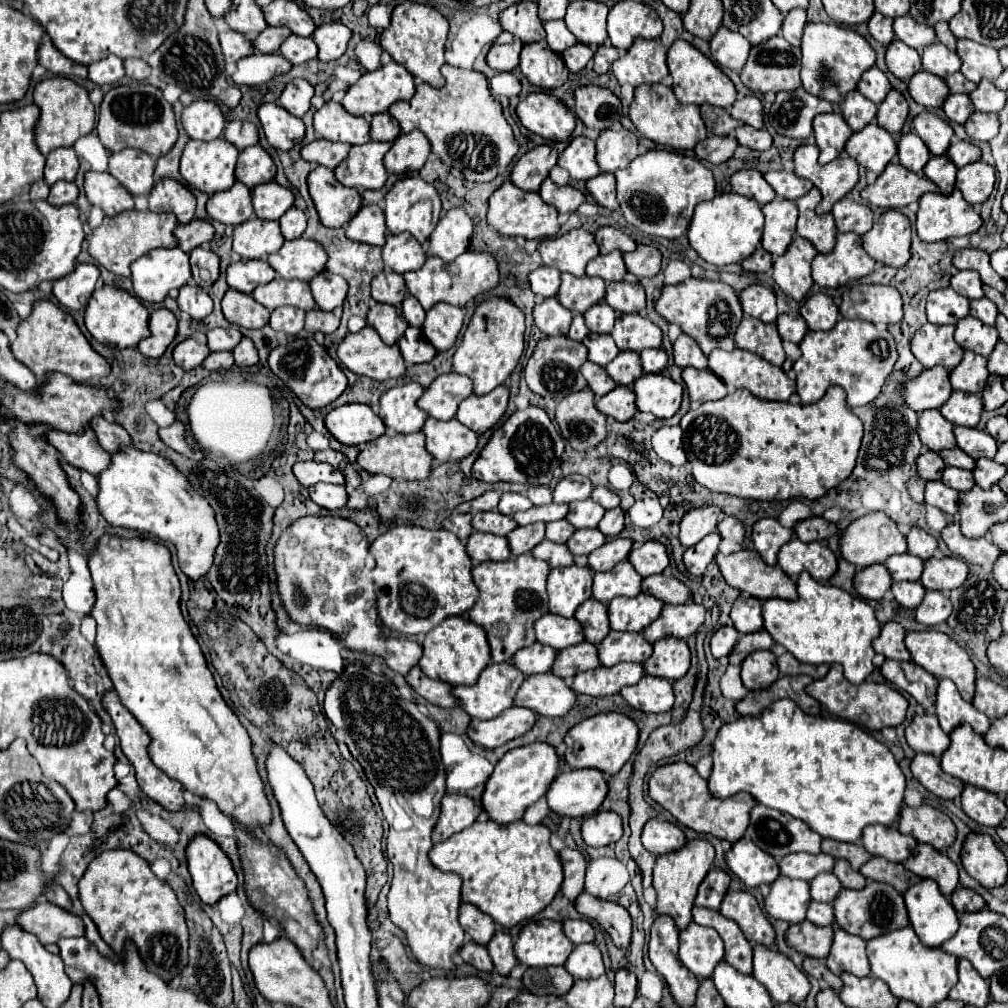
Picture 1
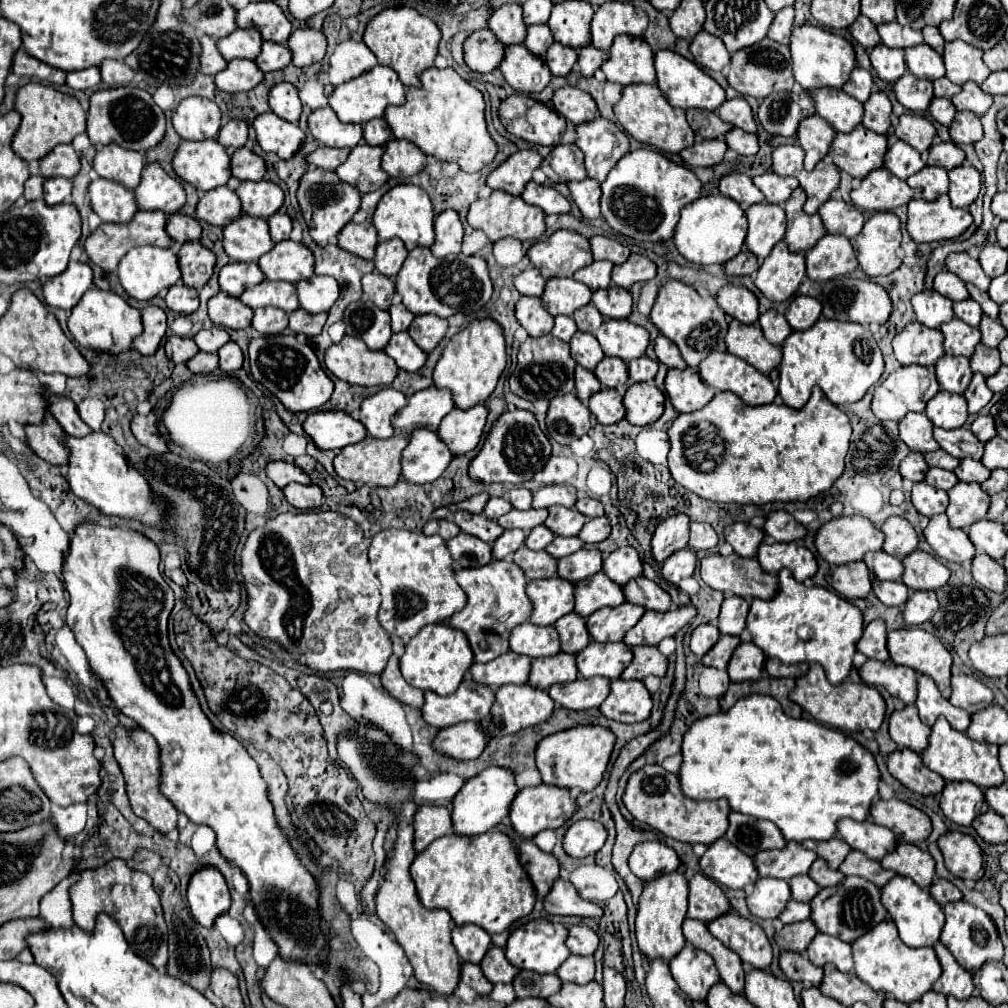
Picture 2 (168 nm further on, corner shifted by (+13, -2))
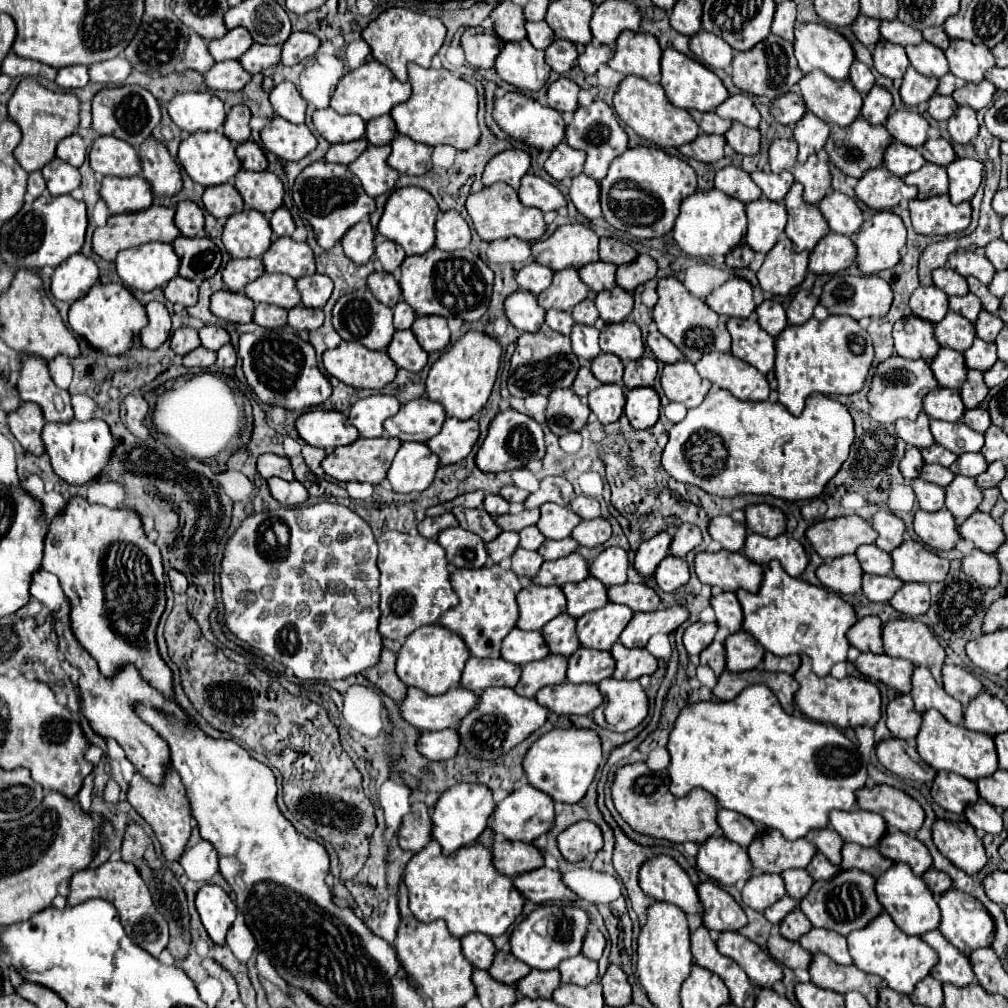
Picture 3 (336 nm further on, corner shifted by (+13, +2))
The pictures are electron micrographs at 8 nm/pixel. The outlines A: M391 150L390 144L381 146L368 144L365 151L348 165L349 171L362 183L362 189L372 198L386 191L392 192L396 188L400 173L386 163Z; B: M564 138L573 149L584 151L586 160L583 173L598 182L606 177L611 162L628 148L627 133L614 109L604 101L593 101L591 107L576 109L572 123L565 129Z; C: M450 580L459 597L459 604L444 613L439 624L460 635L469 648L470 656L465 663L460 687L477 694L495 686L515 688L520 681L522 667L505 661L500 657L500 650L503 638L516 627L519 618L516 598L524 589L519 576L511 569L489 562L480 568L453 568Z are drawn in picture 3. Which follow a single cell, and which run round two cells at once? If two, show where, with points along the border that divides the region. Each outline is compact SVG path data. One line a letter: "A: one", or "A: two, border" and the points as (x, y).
A: one
B: one
C: two, border (470, 656), (485, 657), (499, 656)

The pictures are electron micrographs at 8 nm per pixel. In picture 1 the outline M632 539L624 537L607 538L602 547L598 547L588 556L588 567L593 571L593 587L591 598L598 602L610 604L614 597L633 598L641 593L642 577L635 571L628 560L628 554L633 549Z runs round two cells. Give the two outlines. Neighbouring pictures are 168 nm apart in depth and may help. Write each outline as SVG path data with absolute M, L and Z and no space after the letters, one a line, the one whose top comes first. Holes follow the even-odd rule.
M624 537L607 538L602 547L598 547L588 556L588 567L593 572L603 572L612 569L617 563L628 558L628 554L633 549L632 539Z
M628 558L608 571L593 572L591 598L610 604L614 597L633 598L641 593L642 577Z

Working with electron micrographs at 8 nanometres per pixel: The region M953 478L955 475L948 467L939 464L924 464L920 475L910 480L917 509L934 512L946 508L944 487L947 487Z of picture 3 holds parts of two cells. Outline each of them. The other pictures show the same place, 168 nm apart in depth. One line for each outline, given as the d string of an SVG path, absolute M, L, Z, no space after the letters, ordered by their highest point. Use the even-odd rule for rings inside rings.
M924 464L919 477L928 483L933 483L934 485L939 485L939 487L944 488L953 481L955 475L948 467L944 467L943 465Z
M919 476L910 480L910 485L915 494L917 509L934 512L946 508L944 488L928 483Z

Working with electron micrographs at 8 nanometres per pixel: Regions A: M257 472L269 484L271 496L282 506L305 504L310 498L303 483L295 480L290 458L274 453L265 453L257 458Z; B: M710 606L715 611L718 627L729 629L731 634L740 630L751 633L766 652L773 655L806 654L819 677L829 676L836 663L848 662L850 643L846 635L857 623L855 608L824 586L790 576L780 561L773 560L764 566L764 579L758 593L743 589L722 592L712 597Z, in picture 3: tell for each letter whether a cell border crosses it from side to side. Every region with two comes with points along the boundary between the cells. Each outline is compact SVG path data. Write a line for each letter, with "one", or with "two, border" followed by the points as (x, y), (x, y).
A: two, border (267, 480), (271, 476), (294, 480)
B: two, border (736, 592), (736, 598), (742, 609), (742, 629)

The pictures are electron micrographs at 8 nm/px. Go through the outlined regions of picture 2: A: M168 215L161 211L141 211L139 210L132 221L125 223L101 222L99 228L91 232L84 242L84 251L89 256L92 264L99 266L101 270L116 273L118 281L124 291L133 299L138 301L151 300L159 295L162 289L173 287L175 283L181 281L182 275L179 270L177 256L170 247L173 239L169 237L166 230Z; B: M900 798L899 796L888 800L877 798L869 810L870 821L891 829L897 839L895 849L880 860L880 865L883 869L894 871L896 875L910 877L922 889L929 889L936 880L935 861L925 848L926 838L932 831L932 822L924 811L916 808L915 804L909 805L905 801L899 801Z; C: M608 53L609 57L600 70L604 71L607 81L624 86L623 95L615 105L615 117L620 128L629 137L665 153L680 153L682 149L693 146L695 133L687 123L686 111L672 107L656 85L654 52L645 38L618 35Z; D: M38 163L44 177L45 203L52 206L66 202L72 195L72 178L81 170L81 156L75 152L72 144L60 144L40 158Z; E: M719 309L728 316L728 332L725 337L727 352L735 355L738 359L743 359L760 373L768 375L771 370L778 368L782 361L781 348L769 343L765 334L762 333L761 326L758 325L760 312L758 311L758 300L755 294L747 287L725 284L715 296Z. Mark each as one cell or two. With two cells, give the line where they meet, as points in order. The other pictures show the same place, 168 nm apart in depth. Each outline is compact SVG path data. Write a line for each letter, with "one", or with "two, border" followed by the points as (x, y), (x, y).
A: two, border (169, 248), (149, 244), (135, 246), (120, 259), (116, 272)
B: two, border (897, 842), (912, 842), (924, 847)
C: two, border (655, 84), (634, 83), (624, 86)
D: two, border (44, 178), (56, 175), (71, 178)
E: two, border (729, 319), (736, 319), (744, 324), (757, 324)

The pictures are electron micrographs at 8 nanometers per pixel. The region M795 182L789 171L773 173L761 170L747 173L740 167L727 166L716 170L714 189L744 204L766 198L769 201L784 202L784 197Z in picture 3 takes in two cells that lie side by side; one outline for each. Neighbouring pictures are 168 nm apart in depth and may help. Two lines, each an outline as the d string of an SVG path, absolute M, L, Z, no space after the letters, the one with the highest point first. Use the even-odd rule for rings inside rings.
M727 166L721 170L716 170L714 189L719 189L719 191L744 204L762 198L762 191L751 180L750 173L745 172L740 167Z
M761 170L750 173L751 180L762 191L762 198L769 201L784 202L784 197L795 182L793 174L789 171L773 173L769 170Z

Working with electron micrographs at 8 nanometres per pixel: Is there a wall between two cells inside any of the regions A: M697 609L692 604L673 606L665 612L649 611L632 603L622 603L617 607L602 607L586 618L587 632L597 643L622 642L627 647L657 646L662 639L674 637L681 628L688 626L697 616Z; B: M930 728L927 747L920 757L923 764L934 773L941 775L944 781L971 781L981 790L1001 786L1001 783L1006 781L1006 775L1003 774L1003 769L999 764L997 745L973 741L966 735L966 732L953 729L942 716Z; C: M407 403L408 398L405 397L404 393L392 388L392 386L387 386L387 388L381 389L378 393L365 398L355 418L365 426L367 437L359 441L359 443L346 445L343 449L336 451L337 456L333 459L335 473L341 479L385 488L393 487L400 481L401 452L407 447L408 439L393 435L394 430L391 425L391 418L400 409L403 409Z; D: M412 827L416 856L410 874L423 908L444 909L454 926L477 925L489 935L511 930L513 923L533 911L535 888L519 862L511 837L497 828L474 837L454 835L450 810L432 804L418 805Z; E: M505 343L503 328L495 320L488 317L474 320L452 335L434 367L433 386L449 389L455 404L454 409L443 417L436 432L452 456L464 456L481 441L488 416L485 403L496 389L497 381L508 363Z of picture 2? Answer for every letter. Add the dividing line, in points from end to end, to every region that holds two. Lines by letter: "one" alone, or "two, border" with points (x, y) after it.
A: two, border (645, 609), (636, 623), (624, 635), (622, 642)
B: one
C: two, border (367, 434), (376, 438), (392, 436)
D: two, border (451, 834), (444, 834), (435, 838), (416, 854)
E: two, border (484, 404), (475, 404), (464, 410), (455, 407)

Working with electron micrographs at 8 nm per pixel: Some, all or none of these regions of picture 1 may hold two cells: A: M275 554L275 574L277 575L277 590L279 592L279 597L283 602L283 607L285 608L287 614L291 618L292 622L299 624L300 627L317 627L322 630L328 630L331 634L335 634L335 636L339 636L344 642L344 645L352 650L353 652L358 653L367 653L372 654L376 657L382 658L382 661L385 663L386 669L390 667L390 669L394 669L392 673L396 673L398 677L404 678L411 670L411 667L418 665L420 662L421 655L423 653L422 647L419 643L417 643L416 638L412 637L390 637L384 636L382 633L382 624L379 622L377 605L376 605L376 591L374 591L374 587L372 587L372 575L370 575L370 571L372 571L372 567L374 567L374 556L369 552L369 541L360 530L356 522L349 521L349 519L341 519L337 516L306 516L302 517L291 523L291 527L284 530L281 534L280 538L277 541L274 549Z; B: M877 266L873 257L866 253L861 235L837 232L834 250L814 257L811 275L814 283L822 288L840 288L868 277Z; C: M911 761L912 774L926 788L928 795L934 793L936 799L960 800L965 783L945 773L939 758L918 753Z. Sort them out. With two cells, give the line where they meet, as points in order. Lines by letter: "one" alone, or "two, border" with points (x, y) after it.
A: one
B: one
C: one

